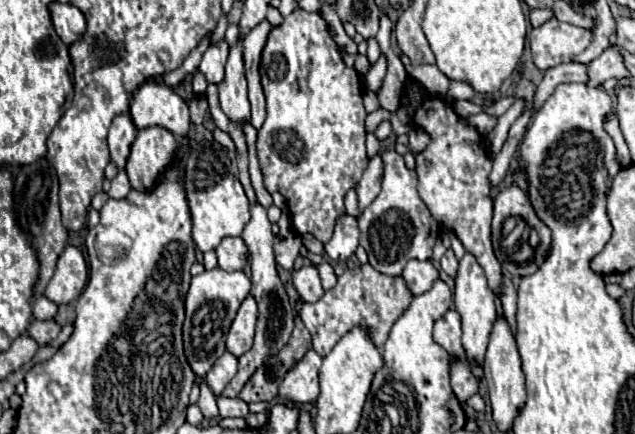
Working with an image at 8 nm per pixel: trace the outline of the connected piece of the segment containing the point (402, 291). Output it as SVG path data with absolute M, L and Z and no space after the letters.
M360 265L356 269L346 269L346 273L338 277L336 287L326 291L320 301L304 303L300 317L312 333L312 349L324 357L354 325L370 325L370 337L374 339L376 347L382 347L390 335L392 325L408 309L412 299L414 295L402 277L382 275L370 265Z

